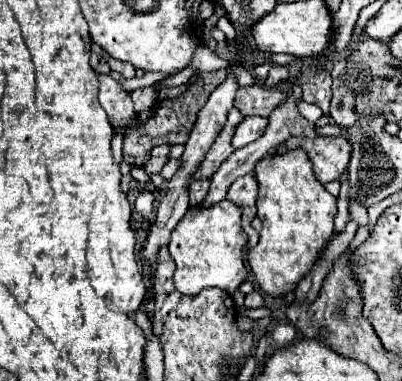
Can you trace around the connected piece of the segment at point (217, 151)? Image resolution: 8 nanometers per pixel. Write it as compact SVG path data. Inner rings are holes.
M231 109L229 117L227 117L227 123L225 123L225 129L217 135L217 141L211 145L205 161L201 163L199 171L193 175L191 181L195 181L195 179L211 179L211 175L221 167L221 163L233 153L233 149L231 149L233 127L237 127L237 123L241 119L243 119L243 115L237 109Z

